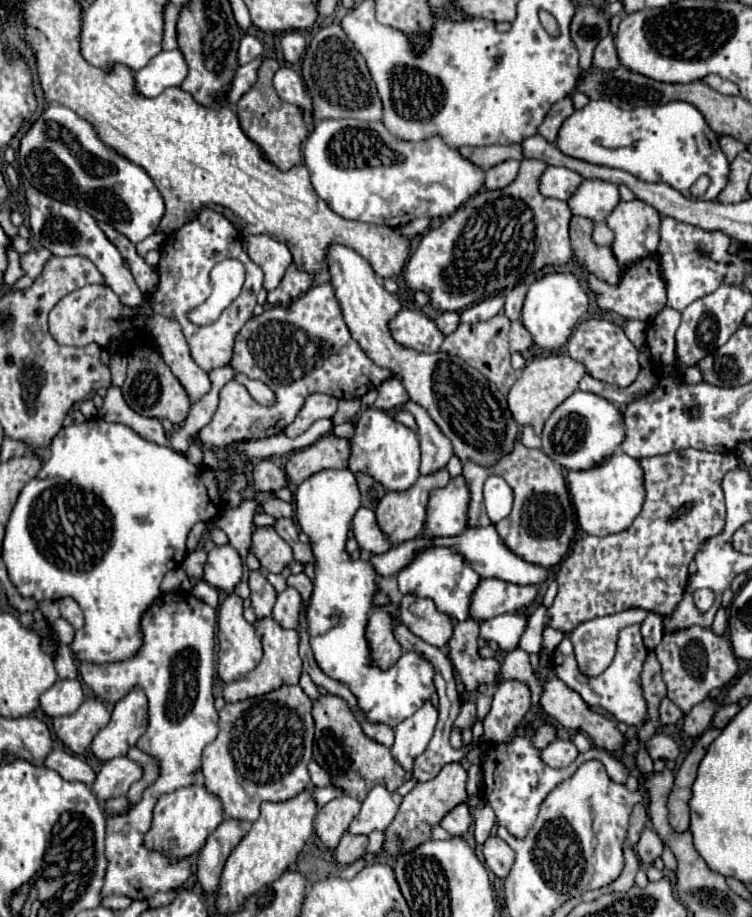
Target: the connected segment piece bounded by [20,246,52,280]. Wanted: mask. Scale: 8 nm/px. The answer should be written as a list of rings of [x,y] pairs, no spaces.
[[[40,246],[40,248],[32,248],[30,252],[20,254],[20,266],[22,266],[24,274],[34,280],[34,278],[40,276],[42,264],[44,264],[50,256],[52,256],[52,252],[46,250],[46,248],[42,248],[42,246]]]

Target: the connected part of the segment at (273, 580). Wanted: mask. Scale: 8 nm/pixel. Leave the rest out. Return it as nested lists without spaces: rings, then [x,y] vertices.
[[[286,568],[286,570],[283,570],[280,573],[280,575],[273,575],[272,573],[270,573],[269,575],[267,575],[267,578],[268,581],[274,586],[277,592],[282,592],[288,587],[286,580],[289,575],[290,575],[290,570]]]

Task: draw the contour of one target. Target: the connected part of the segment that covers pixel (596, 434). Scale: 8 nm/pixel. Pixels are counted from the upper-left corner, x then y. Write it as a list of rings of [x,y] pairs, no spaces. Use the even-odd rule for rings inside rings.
[[[576,390],[548,418],[542,430],[542,450],[552,462],[566,470],[590,470],[604,464],[624,438],[626,426],[620,408],[602,396]]]

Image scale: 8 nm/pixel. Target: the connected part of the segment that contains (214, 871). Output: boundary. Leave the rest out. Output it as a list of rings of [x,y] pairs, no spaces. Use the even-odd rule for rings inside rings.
[[[224,820],[206,840],[202,852],[198,854],[198,882],[204,892],[212,894],[218,890],[222,868],[230,856],[230,852],[244,838],[244,830],[238,820]]]

